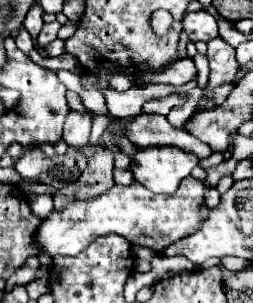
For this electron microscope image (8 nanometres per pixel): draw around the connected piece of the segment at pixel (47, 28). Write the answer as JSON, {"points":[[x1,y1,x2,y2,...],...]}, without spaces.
{"points":[[54,21,54,23,46,23,44,27,42,27,42,31,40,31,40,35,38,35,38,45,40,47,44,47,44,45,48,45,50,41,54,41,56,39,56,33,58,33,58,29,60,29,60,23,58,21]]}

